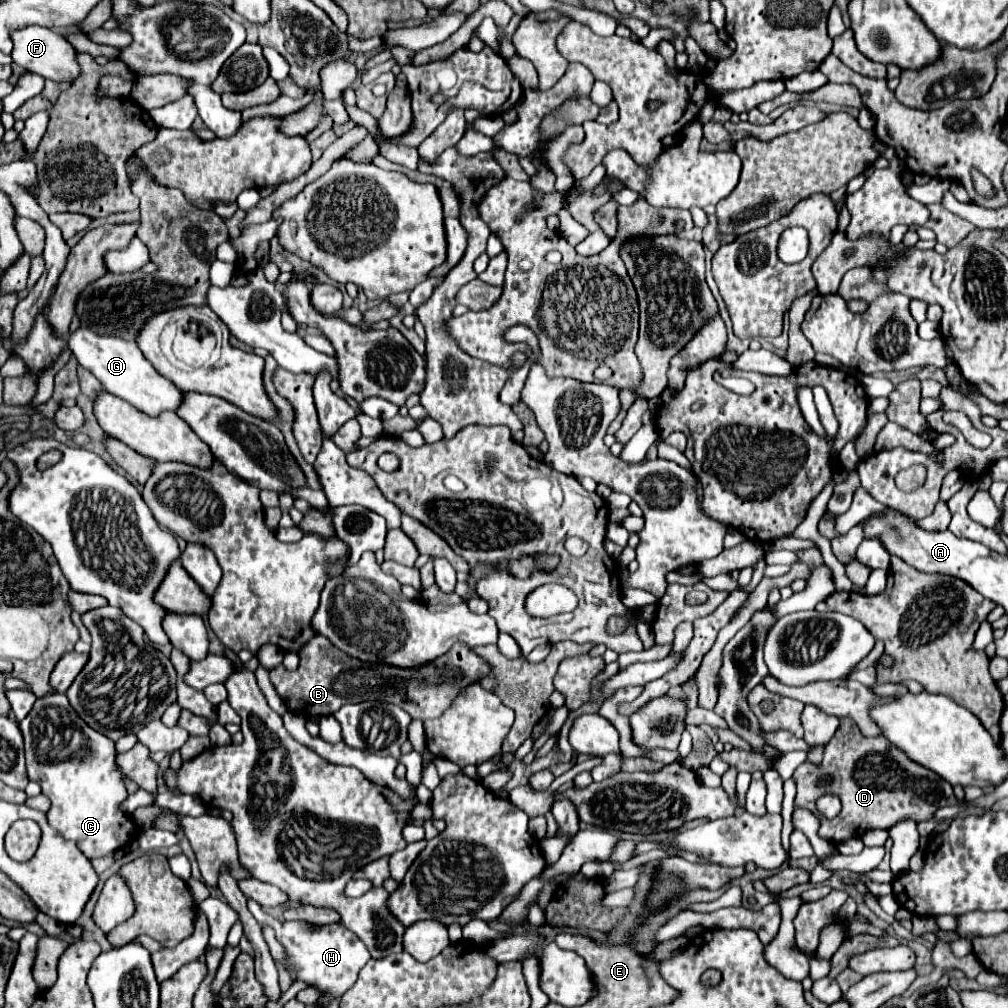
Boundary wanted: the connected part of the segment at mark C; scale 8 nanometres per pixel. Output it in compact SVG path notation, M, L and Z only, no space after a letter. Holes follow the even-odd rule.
M53 693L37 699L29 715L19 721L19 727L25 737L29 779L37 781L51 801L47 813L51 827L75 841L87 859L105 857L137 839L135 821L119 811L127 789L115 767L115 743L91 729L69 705L67 695ZM67 731L71 731L69 737Z

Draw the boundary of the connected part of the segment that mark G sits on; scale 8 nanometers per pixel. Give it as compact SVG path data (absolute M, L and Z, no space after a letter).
M79 327L69 335L69 349L77 357L79 365L89 369L101 381L105 391L125 399L151 417L159 415L161 411L175 411L183 401L183 393L169 379L155 371L155 367L139 351L137 343L115 335L99 335L87 327Z

